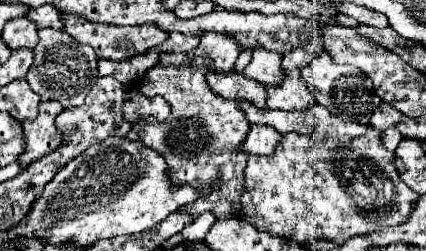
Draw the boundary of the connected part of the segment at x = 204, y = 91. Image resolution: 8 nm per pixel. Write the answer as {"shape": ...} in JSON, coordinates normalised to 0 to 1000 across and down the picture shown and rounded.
{"shape":[[[362,263],[333,319],[329,367],[338,382],[376,375],[399,422],[404,454],[390,486],[343,470],[310,502],[300,526],[305,558],[333,558],[343,582],[371,598],[399,669],[408,733],[446,733],[455,749],[484,749],[493,725],[516,717],[516,741],[469,781],[455,813],[427,829],[455,861],[474,845],[502,845],[512,876],[563,869],[563,773],[573,757],[573,669],[582,614],[568,606],[568,558],[577,550],[587,494],[568,438],[549,406],[512,390],[484,327],[484,271],[408,271]]]}

